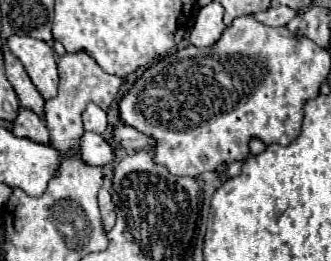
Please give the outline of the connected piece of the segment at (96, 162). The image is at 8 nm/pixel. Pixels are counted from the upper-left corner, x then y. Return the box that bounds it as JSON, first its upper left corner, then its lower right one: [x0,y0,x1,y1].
[80,131,114,167]

